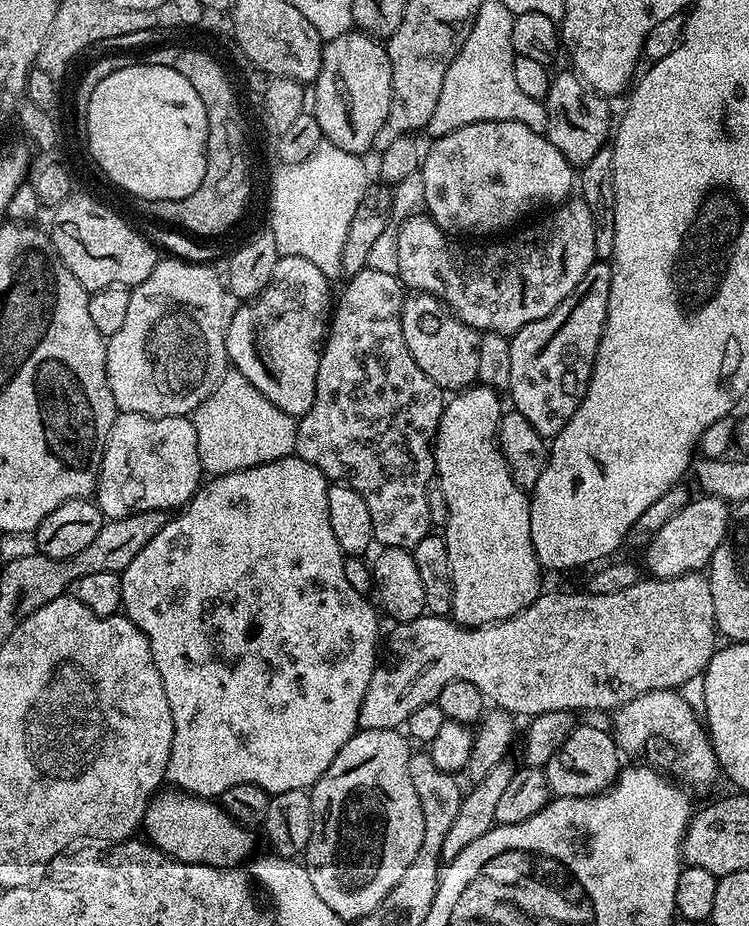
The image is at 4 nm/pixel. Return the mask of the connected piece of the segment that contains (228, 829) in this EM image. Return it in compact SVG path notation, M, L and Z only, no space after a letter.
M157 792L148 803L142 828L148 831L147 839L152 847L187 864L235 868L253 855L252 836L248 833L251 831L240 821L233 820L232 815L221 808L215 799L193 796L191 792Z

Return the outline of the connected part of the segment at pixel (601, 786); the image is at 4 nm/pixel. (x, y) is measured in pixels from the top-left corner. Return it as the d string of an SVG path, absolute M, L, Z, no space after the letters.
M577 723L576 729L569 734L566 742L562 742L562 746L558 746L558 754L554 754L554 758L550 758L550 762L545 764L544 777L546 778L553 797L569 796L570 798L578 798L579 796L597 796L599 792L604 792L607 788L612 787L620 778L622 771L622 753L616 746L616 737L611 731L595 728L592 724Z

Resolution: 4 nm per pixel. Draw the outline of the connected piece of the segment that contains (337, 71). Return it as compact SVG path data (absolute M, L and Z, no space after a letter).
M359 30L327 41L315 88L316 97L311 97L310 104L324 140L347 152L364 154L375 145L378 130L382 130L386 114L390 114L392 71L387 47L377 37Z

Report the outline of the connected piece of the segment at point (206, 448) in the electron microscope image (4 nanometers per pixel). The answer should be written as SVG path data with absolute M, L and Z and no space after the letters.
M229 370L218 382L218 386L196 407L194 423L198 434L198 454L200 455L200 467L205 473L212 476L225 476L231 472L237 472L243 468L253 468L259 464L269 464L275 460L285 460L287 456L293 455L296 450L296 425L297 417L286 414L270 402L241 372Z

